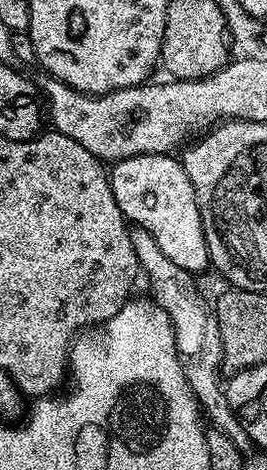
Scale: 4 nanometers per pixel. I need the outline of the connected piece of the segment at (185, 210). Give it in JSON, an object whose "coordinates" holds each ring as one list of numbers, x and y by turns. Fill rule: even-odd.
{"coordinates":[[170,153,130,156,115,162,108,174,112,197,116,197,122,216,133,226,148,229,152,241,160,245,172,265,191,273,211,266,196,193,188,173,182,168,181,158]]}

